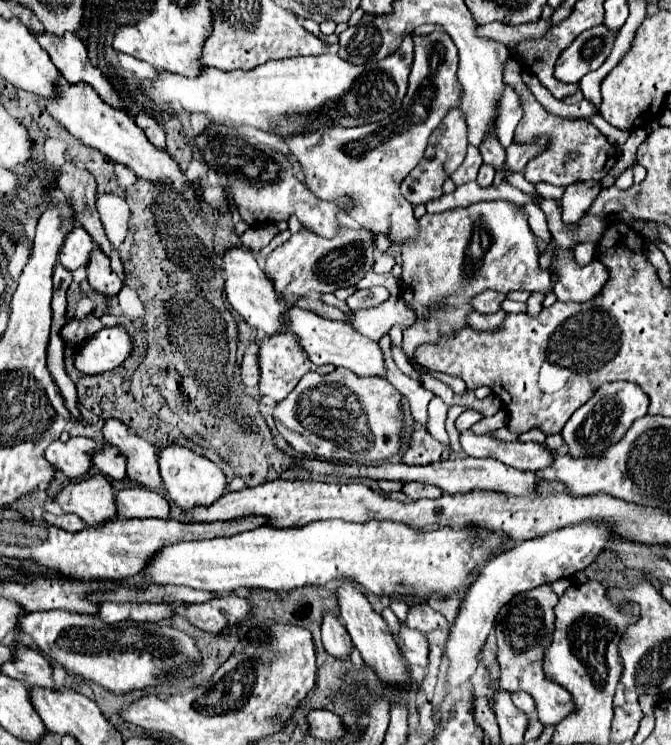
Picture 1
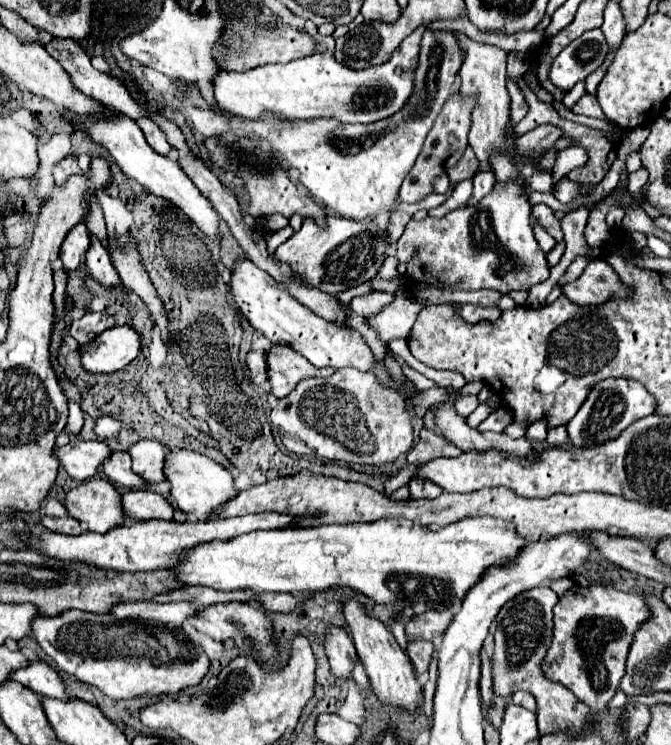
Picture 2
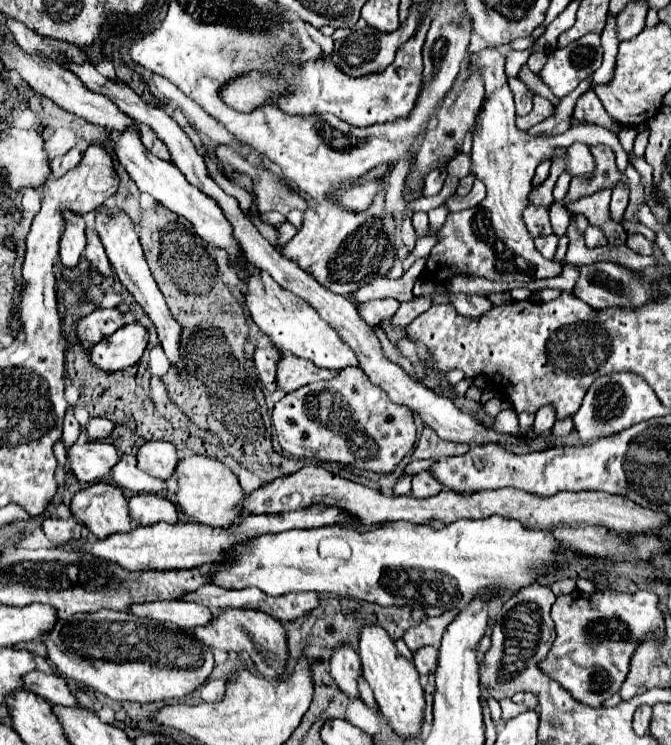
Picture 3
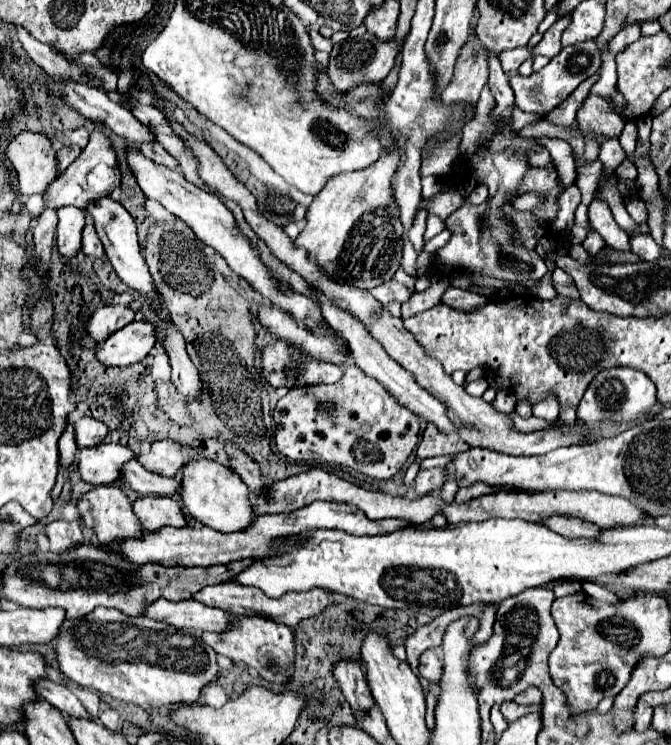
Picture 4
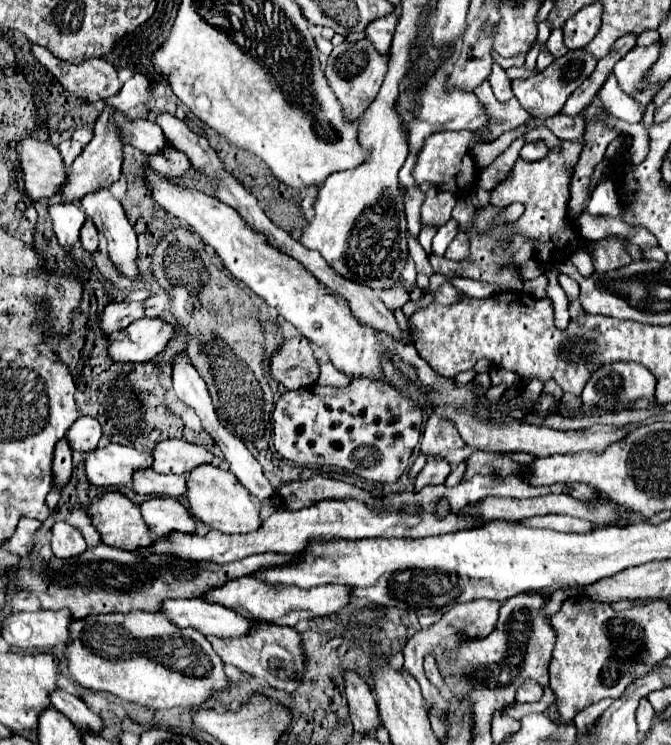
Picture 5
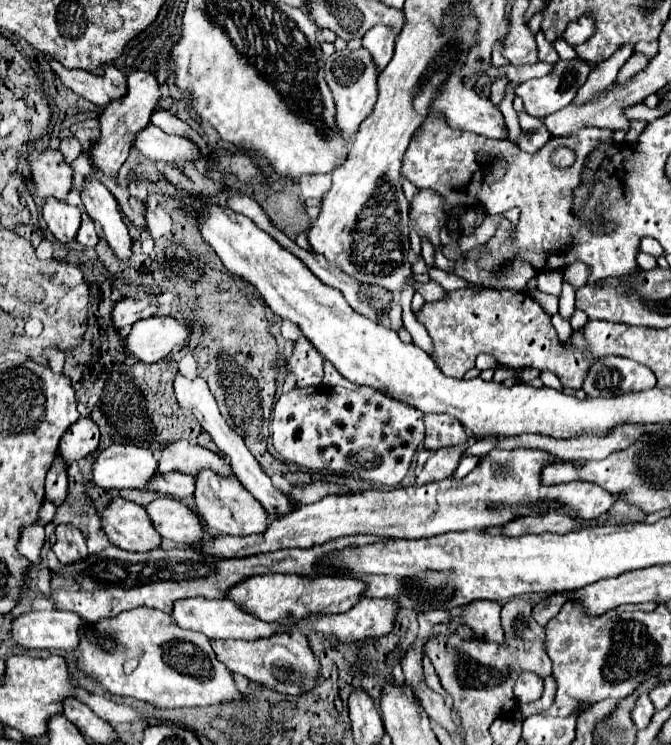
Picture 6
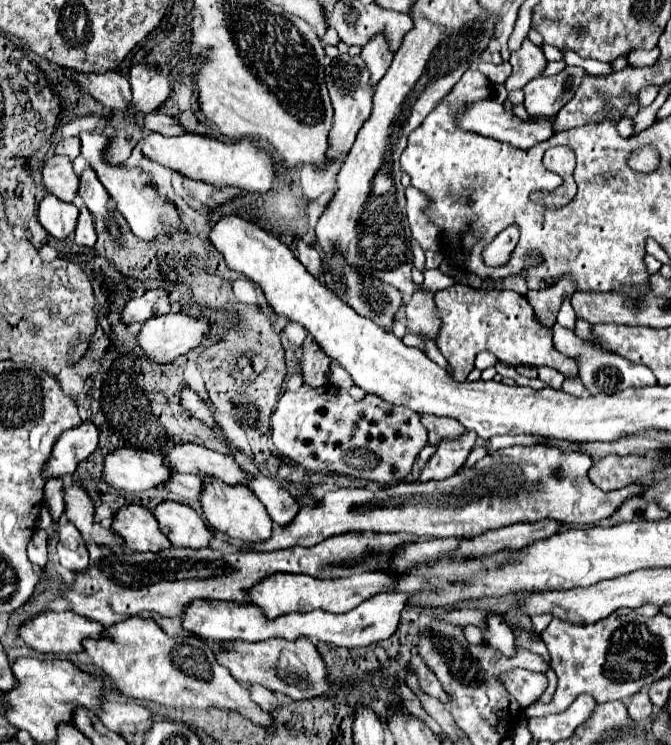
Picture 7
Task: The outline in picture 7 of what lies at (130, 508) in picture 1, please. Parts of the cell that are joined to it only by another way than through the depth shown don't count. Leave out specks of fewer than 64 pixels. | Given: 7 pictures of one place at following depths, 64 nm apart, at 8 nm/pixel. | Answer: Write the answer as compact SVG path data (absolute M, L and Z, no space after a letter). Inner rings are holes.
M160 502L154 508L160 530L168 536L175 547L206 548L212 532L206 528L202 518L186 504Z

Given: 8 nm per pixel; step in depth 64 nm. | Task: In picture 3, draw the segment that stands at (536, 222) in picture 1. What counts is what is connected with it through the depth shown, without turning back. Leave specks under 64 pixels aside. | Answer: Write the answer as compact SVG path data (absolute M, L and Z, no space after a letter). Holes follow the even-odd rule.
M552 234L549 236L538 236L534 243L537 250L544 256L544 258L552 260L557 249L559 238Z

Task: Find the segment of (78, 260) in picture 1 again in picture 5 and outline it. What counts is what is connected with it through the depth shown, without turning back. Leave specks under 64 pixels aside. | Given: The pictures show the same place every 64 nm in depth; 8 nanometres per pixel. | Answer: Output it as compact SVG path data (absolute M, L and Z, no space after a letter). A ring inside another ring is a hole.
M52 204L48 208L48 214L52 218L54 224L54 234L58 238L58 244L64 250L72 250L78 244L78 236L80 236L80 228L86 222L84 210L80 206L74 204Z

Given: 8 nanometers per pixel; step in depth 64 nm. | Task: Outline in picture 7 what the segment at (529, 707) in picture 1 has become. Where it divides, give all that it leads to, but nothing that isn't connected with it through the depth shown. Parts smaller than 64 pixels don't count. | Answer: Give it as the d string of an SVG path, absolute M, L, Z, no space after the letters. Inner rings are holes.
M516 670L516 672L504 674L504 678L500 680L508 688L508 692L520 702L522 708L528 708L532 702L536 702L548 686L544 674L530 672L530 670Z

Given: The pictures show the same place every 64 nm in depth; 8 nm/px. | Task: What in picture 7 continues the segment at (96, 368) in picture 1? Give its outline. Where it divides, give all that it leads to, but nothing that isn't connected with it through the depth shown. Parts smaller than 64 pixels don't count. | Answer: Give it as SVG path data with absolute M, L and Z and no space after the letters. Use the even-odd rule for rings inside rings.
M164 314L150 318L136 334L136 340L148 360L164 364L196 348L208 334L208 328L208 320L196 320L186 314Z

